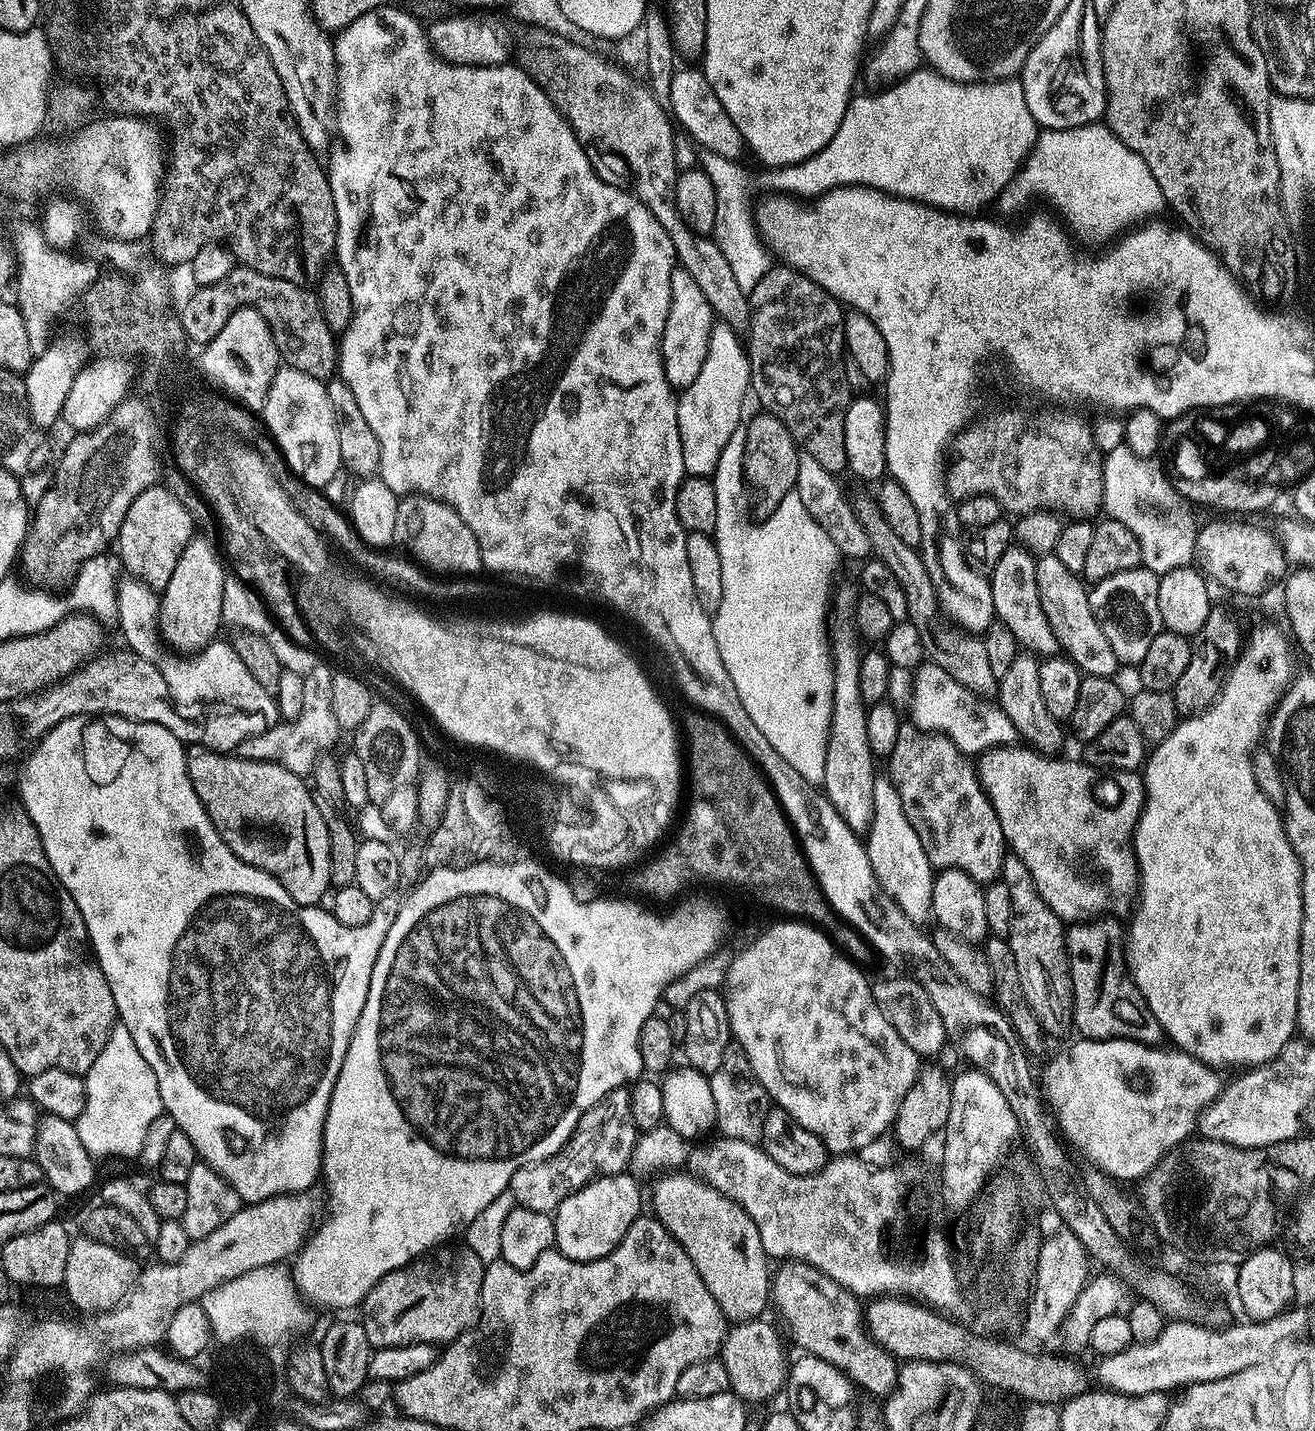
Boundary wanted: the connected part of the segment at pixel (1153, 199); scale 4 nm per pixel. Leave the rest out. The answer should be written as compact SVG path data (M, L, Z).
M1104 122L1077 128L1046 128L1037 135L1016 177L1000 193L998 205L1004 212L1016 212L1026 207L1031 200L1045 200L1057 212L1055 215L1063 221L1073 237L1081 236L1092 244L1100 244L1103 240L1115 241L1121 234L1159 217L1156 215L1166 208L1160 184L1154 174L1150 174L1150 166L1146 166L1146 162L1142 162L1134 150L1127 148Z

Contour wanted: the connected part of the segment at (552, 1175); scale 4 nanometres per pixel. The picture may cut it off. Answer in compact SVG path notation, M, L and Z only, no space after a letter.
M627 1087L610 1090L598 1101L578 1122L573 1130L572 1136L561 1146L550 1158L534 1162L530 1166L522 1166L522 1170L514 1170L514 1174L508 1183L508 1191L514 1194L517 1205L526 1210L538 1210L549 1214L555 1213L557 1206L570 1194L582 1190L597 1176L616 1176L619 1172L628 1168L628 1160L632 1157L632 1151L636 1145L638 1129L635 1126L634 1118L631 1117L631 1094Z

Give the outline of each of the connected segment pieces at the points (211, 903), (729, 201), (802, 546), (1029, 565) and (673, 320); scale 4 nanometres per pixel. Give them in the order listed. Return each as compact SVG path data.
M114 715L72 716L58 722L35 746L37 748L29 754L20 776L18 799L42 838L54 874L62 886L66 886L86 922L88 943L106 982L110 982L119 1023L130 1030L134 1046L138 1046L142 1058L150 1062L150 1070L154 1070L154 1078L158 1078L164 1112L171 1116L177 1129L194 1142L197 1157L209 1164L238 1193L244 1204L257 1204L288 1192L309 1191L313 1187L311 1184L322 1176L324 1123L334 1082L338 1082L338 1070L342 1070L350 1038L358 1026L362 1006L366 1006L370 974L374 974L378 950L382 950L382 942L386 942L386 934L390 934L390 926L394 926L401 897L391 894L375 901L370 922L362 926L342 926L327 907L294 902L274 877L242 862L242 858L222 842L202 802L198 802L198 794L194 794L186 745L165 726Z
M701 151L699 153L698 167L714 182L714 198L718 198L718 211L714 214L714 230L712 236L716 245L726 254L726 262L730 262L730 270L734 270L734 278L738 281L738 287L751 294L754 286L762 282L762 278L768 273L770 267L770 253L759 235L751 234L754 228L754 220L750 215L748 199L752 196L752 184L748 176L740 172L740 164L734 160L727 160L713 152Z
M741 426L730 435L730 440L722 450L716 472L710 477L714 486L714 493L717 498L717 524L714 531L714 539L718 546L718 554L722 558L722 602L718 602L718 610L712 616L712 629L714 630L714 642L718 642L718 651L721 652L720 659L723 675L727 683L734 690L738 690L738 698L742 698L742 706L746 706L746 712L750 718L754 718L754 726L766 734L770 741L770 746L806 778L806 782L817 786L823 785L826 766L828 765L828 739L832 730L832 707L835 704L836 690L836 666L834 663L833 645L830 643L830 623L828 624L828 603L832 600L832 579L836 576L836 571L840 568L842 557L838 546L830 540L830 534L810 518L810 510L802 506L802 498L798 498L796 491L786 494L782 502L769 516L763 517L760 524L751 524L748 521L748 512L744 509L744 492L746 485L744 482L744 451L746 450L746 427Z
M1013 546L998 558L998 562L990 569L990 583L996 620L1010 628L1021 649L1040 658L1057 655L1061 651L1054 630L1050 630L1050 622L1046 622L1046 610L1042 610L1042 602L1038 598L1038 574L1036 573L1037 557L1026 549Z
M673 268L670 274L670 310L660 339L660 352L664 358L666 378L674 390L686 389L698 378L706 362L713 327L714 313L698 282L684 268Z

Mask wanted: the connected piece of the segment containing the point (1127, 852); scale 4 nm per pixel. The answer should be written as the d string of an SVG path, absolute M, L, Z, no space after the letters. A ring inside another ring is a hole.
M1019 743L979 753L980 785L998 814L1004 843L1011 855L1026 862L1038 894L1060 920L1127 917L1141 886L1134 837L1144 809L1143 775L1139 771L1115 773L1120 797L1116 804L1099 804L1092 793L1097 769L1080 758L1056 759L1060 758Z

